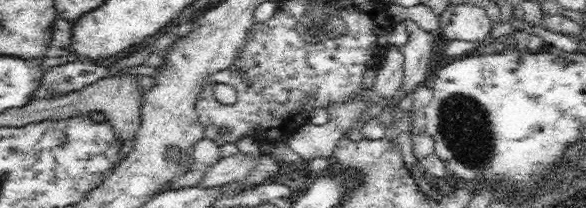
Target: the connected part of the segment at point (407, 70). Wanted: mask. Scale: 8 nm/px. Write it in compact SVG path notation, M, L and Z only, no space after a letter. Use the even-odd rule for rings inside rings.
M404 20L409 33L407 42L399 48L402 55L403 89L410 92L418 83L431 79L433 46L437 35L421 28L413 20Z

